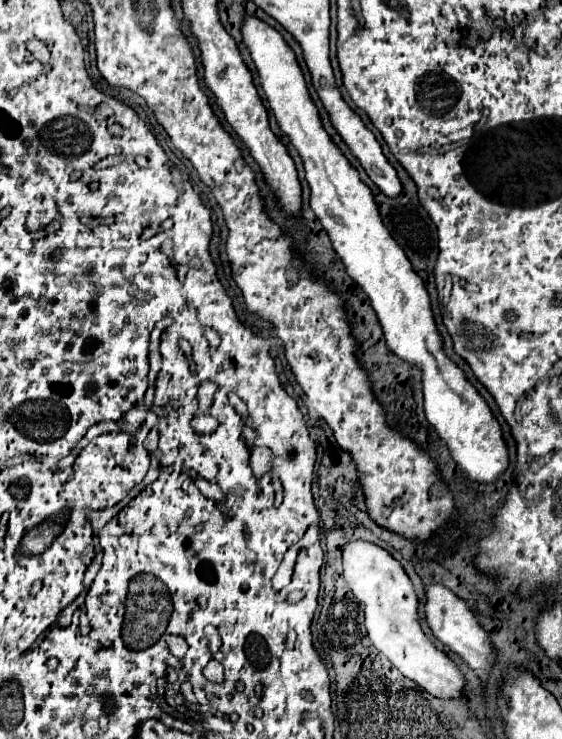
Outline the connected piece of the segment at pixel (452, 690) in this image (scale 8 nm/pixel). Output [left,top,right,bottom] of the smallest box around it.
[344,540,466,700]

